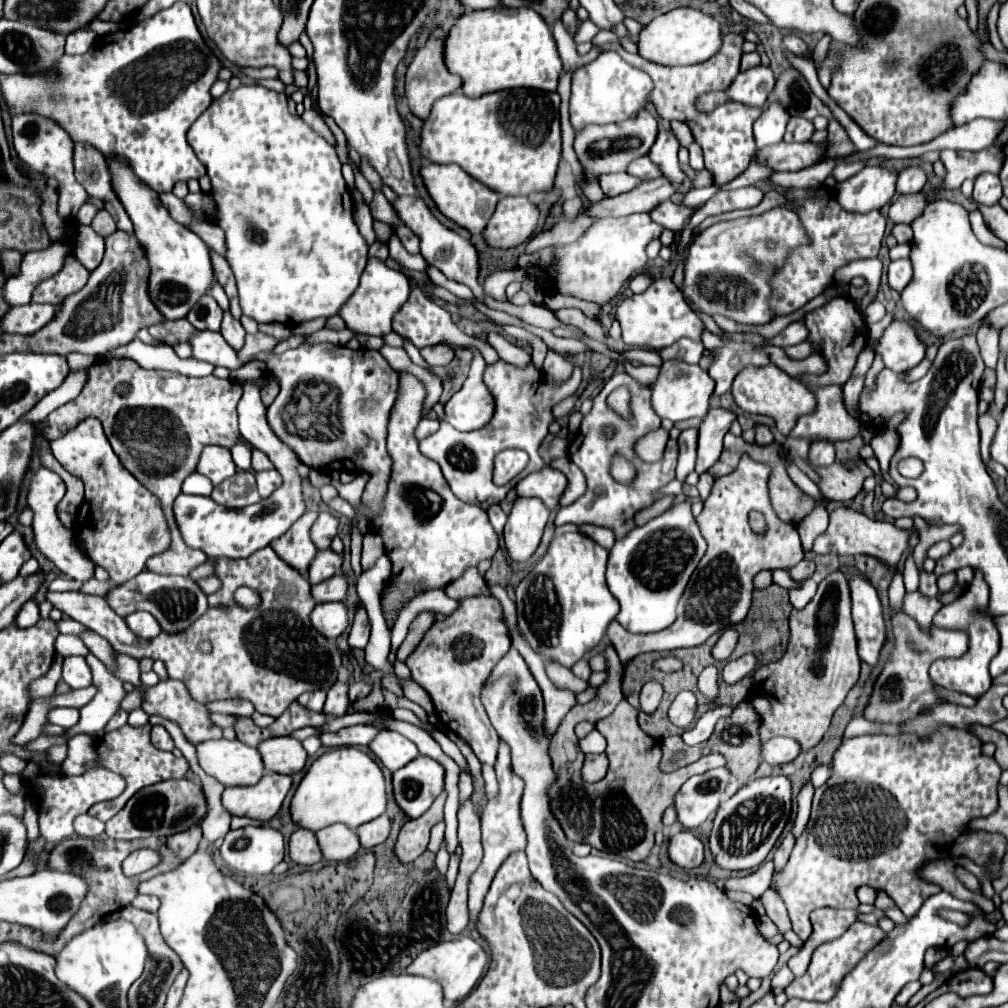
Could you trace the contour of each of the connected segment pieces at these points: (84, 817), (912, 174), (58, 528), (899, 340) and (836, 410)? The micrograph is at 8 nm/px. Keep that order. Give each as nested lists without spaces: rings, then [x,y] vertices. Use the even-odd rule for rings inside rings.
[[[81,814],[73,826],[75,832],[83,838],[101,838],[105,834],[105,824],[89,814]]]
[[[909,166],[905,170],[899,172],[899,180],[897,180],[897,192],[899,194],[913,194],[913,192],[921,192],[923,186],[927,182],[927,174],[921,166]]]
[[[41,466],[29,484],[29,494],[27,494],[27,504],[33,510],[33,532],[35,532],[35,544],[37,548],[69,578],[79,580],[79,582],[87,582],[93,578],[95,572],[95,564],[83,556],[77,548],[77,544],[73,544],[73,532],[69,528],[65,528],[57,516],[57,504],[61,502],[61,498],[65,496],[65,484],[61,480],[59,474],[55,474],[53,470]]]
[[[893,320],[879,340],[869,338],[867,348],[883,354],[883,364],[891,372],[905,372],[925,358],[925,344],[907,322]]]
[[[805,384],[805,386],[815,394],[817,404],[813,412],[799,416],[790,433],[791,437],[817,440],[819,436],[825,436],[827,440],[839,442],[859,434],[859,422],[853,420],[843,406],[843,386],[839,384],[829,386]]]

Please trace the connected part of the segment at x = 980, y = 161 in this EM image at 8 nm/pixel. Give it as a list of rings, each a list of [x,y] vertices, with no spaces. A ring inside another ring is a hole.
[[[989,146],[981,152],[941,152],[940,160],[947,168],[943,176],[943,190],[959,190],[963,180],[975,180],[983,172],[997,174],[1001,170],[1003,150],[997,146]]]

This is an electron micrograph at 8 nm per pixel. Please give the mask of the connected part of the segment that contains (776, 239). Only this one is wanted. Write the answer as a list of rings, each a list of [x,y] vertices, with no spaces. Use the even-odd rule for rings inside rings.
[[[771,208],[761,216],[717,222],[705,228],[689,246],[683,294],[709,316],[721,314],[745,324],[765,324],[771,320],[771,312],[767,308],[769,272],[783,266],[787,252],[785,244],[789,244],[789,248],[801,244],[801,224],[797,224],[793,212],[785,208]],[[741,246],[753,250],[753,256],[765,264],[765,272],[761,272],[761,276],[753,276],[753,272],[749,272],[749,260],[741,256]]]

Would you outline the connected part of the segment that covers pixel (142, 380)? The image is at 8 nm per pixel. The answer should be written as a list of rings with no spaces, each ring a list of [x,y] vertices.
[[[127,358],[95,362],[87,374],[89,378],[81,394],[47,416],[43,422],[43,436],[55,440],[87,416],[101,420],[119,460],[151,494],[161,500],[171,528],[171,550],[149,558],[146,568],[163,576],[189,576],[191,570],[207,560],[207,556],[183,542],[173,516],[173,502],[181,494],[183,480],[195,472],[201,450],[207,444],[233,448],[243,440],[237,414],[243,384],[219,380],[215,376],[189,378],[165,370],[145,370]]]

